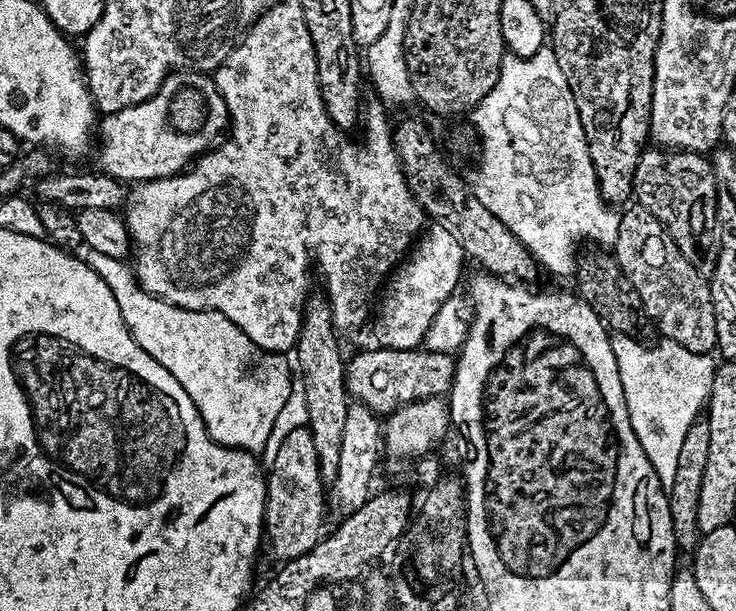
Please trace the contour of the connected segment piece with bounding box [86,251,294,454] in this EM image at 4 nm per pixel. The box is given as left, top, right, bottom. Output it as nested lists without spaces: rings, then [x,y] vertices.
[[[89,251],[86,259],[90,267],[112,288],[114,298],[118,302],[118,310],[125,324],[132,329],[132,336],[138,342],[138,346],[157,360],[184,387],[186,394],[190,394],[194,406],[208,427],[209,436],[218,444],[242,448],[253,454],[259,453],[270,438],[270,430],[274,427],[278,412],[292,392],[294,372],[290,364],[288,369],[285,357],[278,352],[266,352],[257,348],[239,326],[230,322],[230,318],[226,318],[220,312],[179,308],[150,295],[140,287],[135,271],[129,265],[127,268],[124,260],[115,260],[94,251]]]

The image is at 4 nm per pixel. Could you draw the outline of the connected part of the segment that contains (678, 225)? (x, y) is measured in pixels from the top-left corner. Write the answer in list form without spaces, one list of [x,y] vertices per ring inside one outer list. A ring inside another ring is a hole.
[[[652,146],[640,156],[632,186],[635,203],[650,210],[650,214],[662,222],[686,262],[697,268],[701,276],[711,277],[720,253],[718,181],[713,161],[698,152],[661,150]]]

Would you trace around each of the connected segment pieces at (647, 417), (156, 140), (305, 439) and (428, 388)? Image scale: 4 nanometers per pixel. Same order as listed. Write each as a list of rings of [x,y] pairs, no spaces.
[[[625,335],[622,342],[624,345],[614,347],[614,356],[618,362],[627,413],[660,484],[668,491],[673,488],[685,436],[711,396],[718,364],[711,353],[686,350],[673,340],[661,339],[652,348],[640,344],[633,335]]]
[[[173,70],[164,79],[155,96],[150,97],[146,102],[103,117],[98,128],[99,135],[100,132],[104,135],[104,145],[100,148],[103,175],[113,176],[116,180],[125,182],[131,180],[147,182],[161,180],[167,176],[179,176],[197,157],[217,147],[229,128],[228,106],[215,79],[211,75],[195,70]]]
[[[307,427],[296,429],[286,437],[286,442],[279,447],[276,457],[270,460],[270,471],[267,473],[268,501],[264,504],[264,520],[266,523],[266,544],[272,547],[277,561],[287,562],[296,560],[322,539],[324,528],[324,491],[326,485],[320,476],[318,450],[314,446],[312,431]]]
[[[372,346],[369,352],[360,352],[347,361],[348,395],[374,413],[391,414],[401,404],[447,397],[456,381],[456,366],[457,361],[447,352]]]

